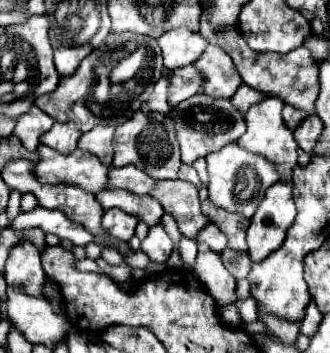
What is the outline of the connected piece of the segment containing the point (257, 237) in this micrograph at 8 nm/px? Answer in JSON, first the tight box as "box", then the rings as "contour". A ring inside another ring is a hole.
{"box":[247,181,295,261],"contour":[[[277,181],[267,189],[265,199],[259,203],[247,229],[247,245],[253,261],[263,261],[281,247],[287,229],[295,221],[295,215],[293,183]]]}

